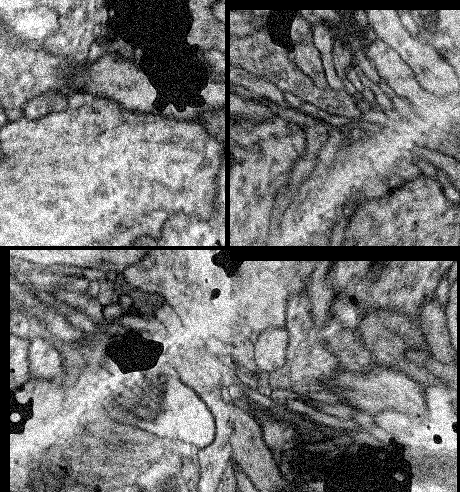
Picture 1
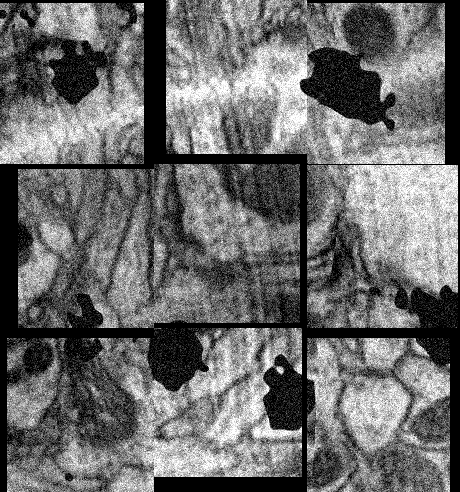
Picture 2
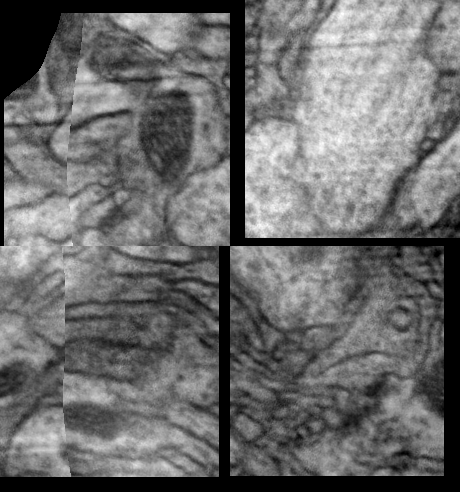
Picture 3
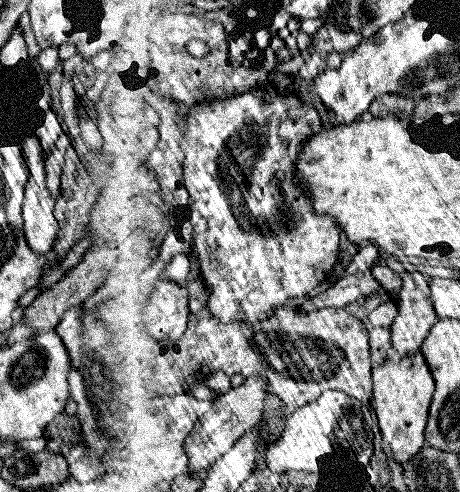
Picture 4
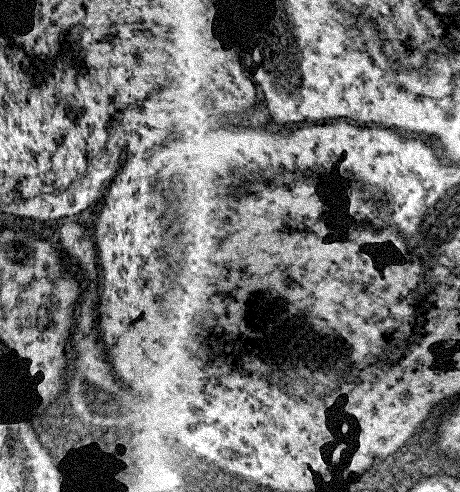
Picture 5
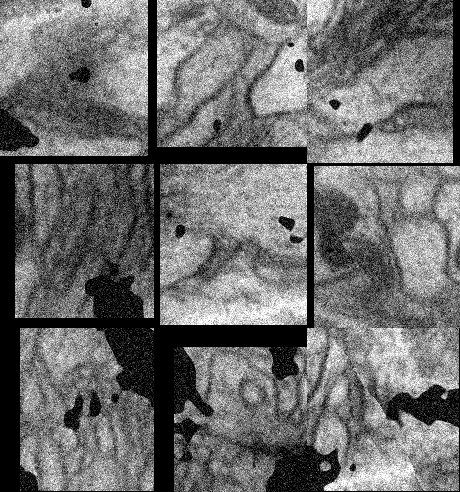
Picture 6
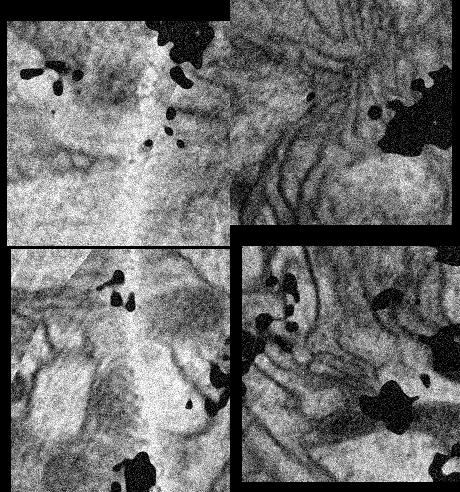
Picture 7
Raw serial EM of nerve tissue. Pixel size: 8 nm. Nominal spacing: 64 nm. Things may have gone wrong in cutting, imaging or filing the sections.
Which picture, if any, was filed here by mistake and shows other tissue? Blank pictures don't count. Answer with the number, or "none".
5

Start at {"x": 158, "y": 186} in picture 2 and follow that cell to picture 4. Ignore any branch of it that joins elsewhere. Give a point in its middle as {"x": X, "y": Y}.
{"x": 176, "y": 271}

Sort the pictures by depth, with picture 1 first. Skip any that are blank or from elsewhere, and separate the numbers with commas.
1, 7, 3, 6, 4, 2

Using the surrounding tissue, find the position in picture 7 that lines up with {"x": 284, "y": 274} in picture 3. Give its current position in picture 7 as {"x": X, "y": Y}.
{"x": 259, "y": 112}

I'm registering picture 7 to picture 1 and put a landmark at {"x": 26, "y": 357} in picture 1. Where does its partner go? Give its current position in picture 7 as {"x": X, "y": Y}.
{"x": 46, "y": 341}

